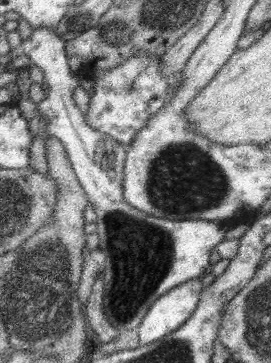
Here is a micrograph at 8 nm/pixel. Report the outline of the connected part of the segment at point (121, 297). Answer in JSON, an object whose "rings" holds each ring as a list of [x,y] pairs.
{"rings":[[[36,28],[32,29],[32,34],[28,38],[21,41],[18,52],[26,55],[30,60],[30,65],[36,66],[44,74],[43,82],[46,86],[46,95],[42,101],[35,104],[35,108],[48,123],[46,135],[56,139],[65,147],[74,175],[96,214],[95,233],[99,239],[97,249],[102,254],[103,263],[101,272],[105,318],[118,332],[126,329],[136,331],[140,320],[155,299],[158,299],[165,291],[207,273],[208,255],[213,248],[215,249],[216,244],[224,239],[226,229],[222,227],[220,222],[207,219],[172,221],[154,217],[130,207],[123,200],[122,180],[125,146],[108,138],[108,135],[94,131],[85,123],[82,113],[72,99],[72,92],[78,87],[78,75],[69,68],[64,45],[65,42],[56,36],[55,30]]]}

